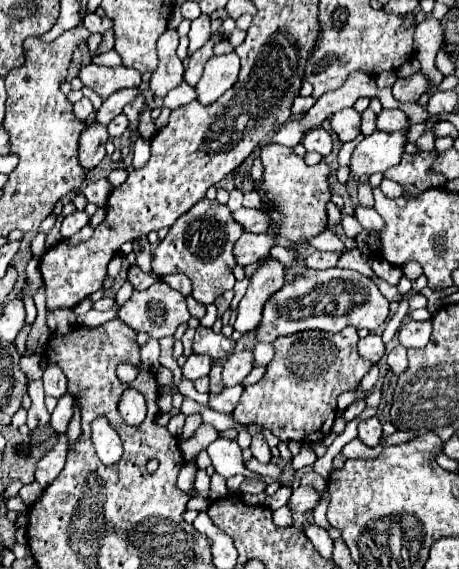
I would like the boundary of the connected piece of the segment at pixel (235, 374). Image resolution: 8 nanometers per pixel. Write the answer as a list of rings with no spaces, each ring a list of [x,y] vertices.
[[[253,348],[233,352],[223,362],[223,384],[225,386],[235,386],[235,384],[243,382],[243,378],[253,370],[253,364],[255,364]]]

